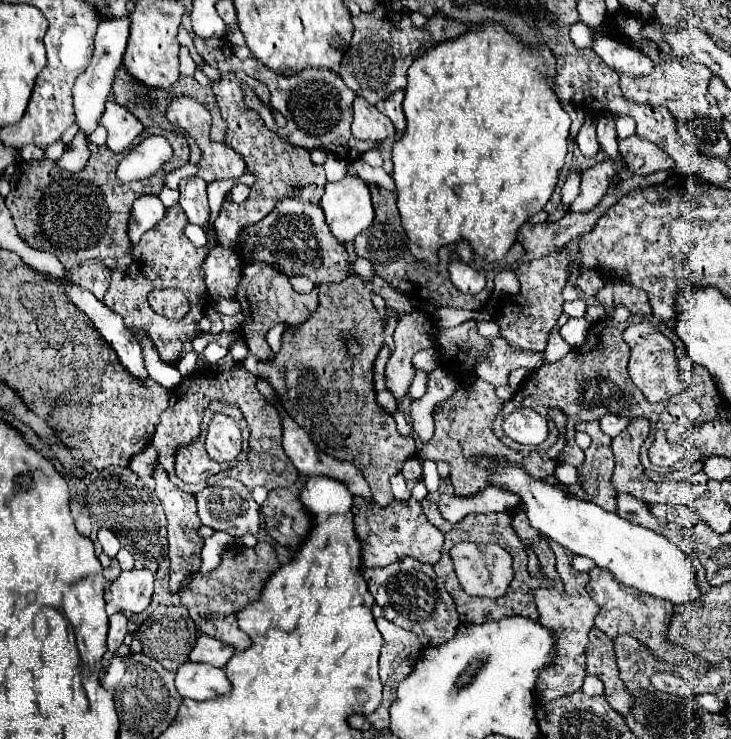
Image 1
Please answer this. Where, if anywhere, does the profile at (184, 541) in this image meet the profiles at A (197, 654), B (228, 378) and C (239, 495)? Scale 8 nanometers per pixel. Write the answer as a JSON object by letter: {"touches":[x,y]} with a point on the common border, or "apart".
{"A":"apart","B":{"touches":[172,481]},"C":{"touches":[196,510]}}

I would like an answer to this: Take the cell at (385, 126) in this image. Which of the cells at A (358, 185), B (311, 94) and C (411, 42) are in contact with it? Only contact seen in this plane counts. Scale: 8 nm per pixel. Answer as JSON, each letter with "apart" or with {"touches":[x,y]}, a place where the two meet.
{"A":"apart","B":{"touches":[351,127]},"C":{"touches":[365,100]}}

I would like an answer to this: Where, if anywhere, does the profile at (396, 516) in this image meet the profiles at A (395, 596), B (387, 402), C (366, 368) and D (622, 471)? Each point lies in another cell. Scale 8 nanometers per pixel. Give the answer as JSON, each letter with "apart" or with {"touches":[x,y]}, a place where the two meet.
{"A":{"touches":[399,560]},"B":"apart","C":{"touches":[382,506]},"D":"apart"}

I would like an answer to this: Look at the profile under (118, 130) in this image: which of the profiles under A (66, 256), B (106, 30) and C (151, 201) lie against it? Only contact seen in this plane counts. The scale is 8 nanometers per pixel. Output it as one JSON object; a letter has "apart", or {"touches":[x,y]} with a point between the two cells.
{"A":{"touches":[112,151]},"B":{"touches":[103,110]},"C":"apart"}

